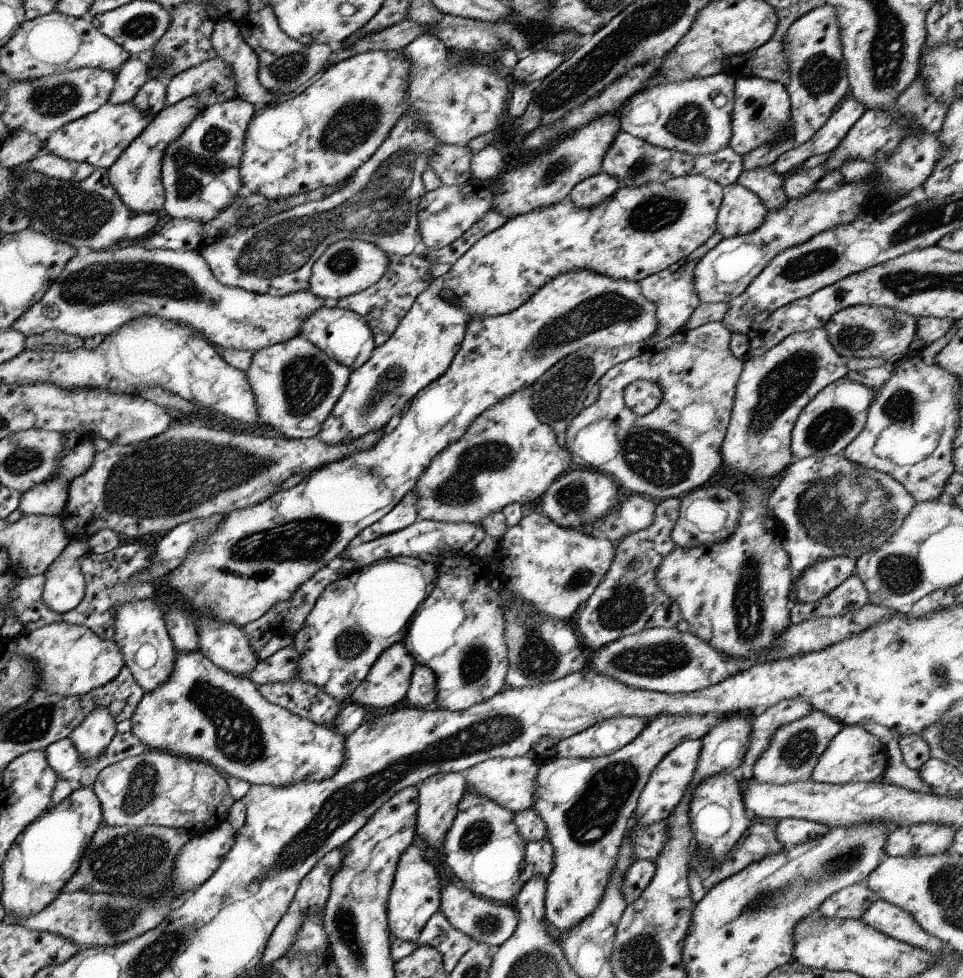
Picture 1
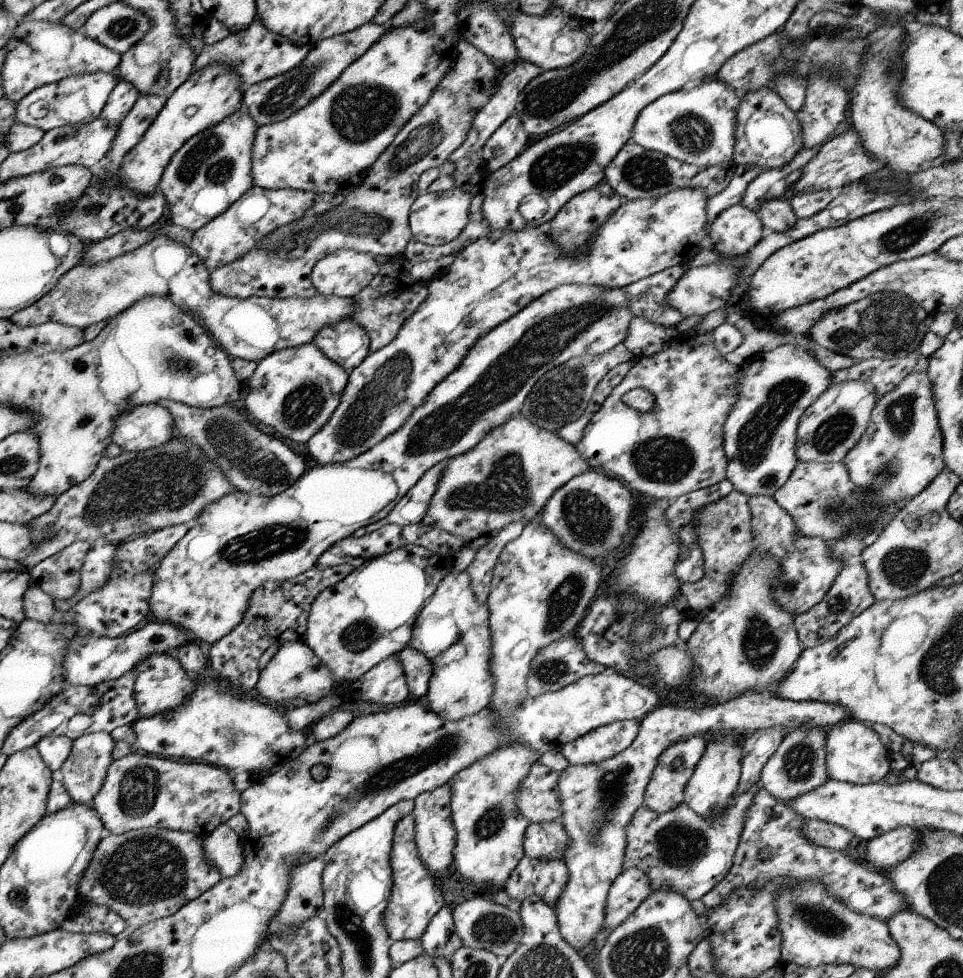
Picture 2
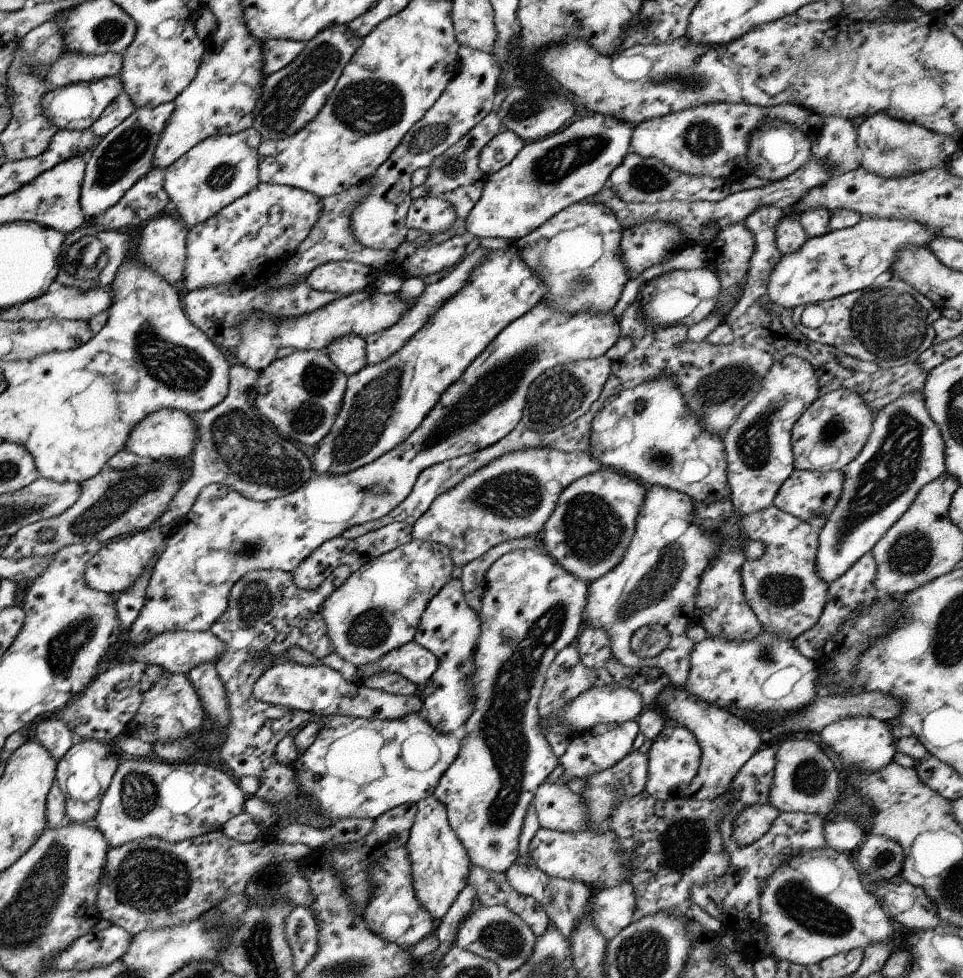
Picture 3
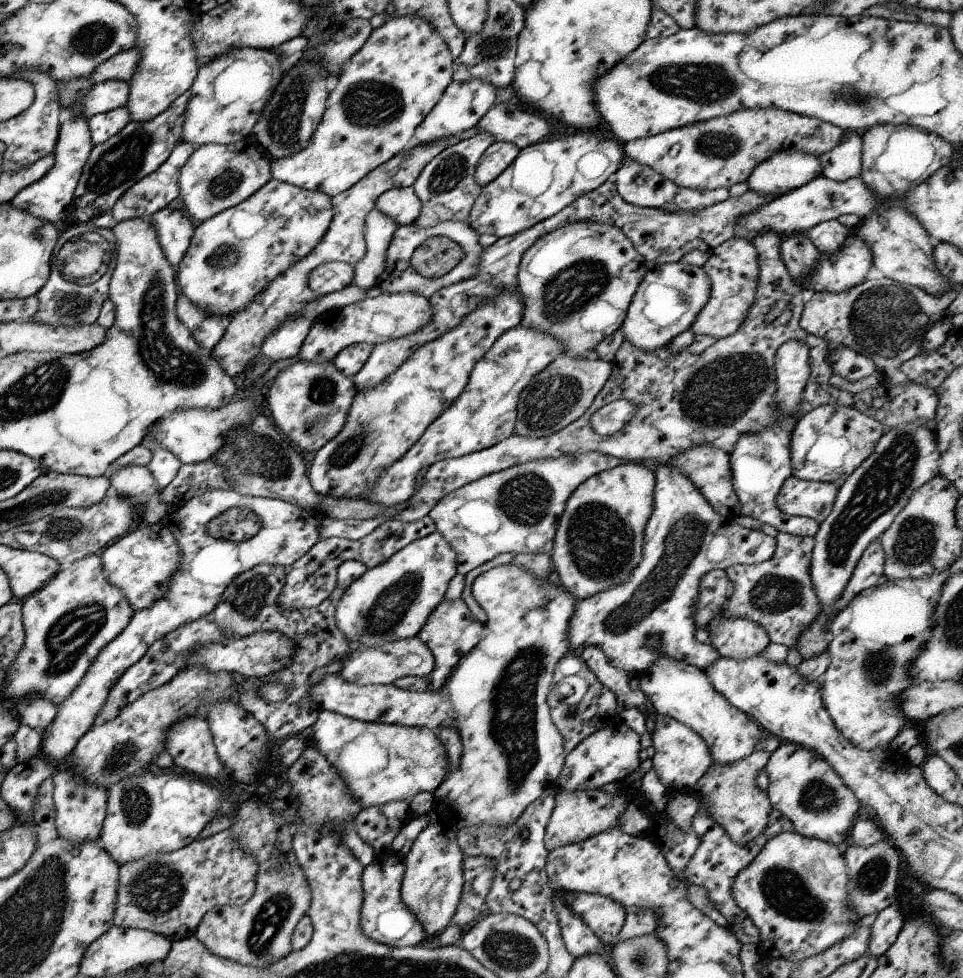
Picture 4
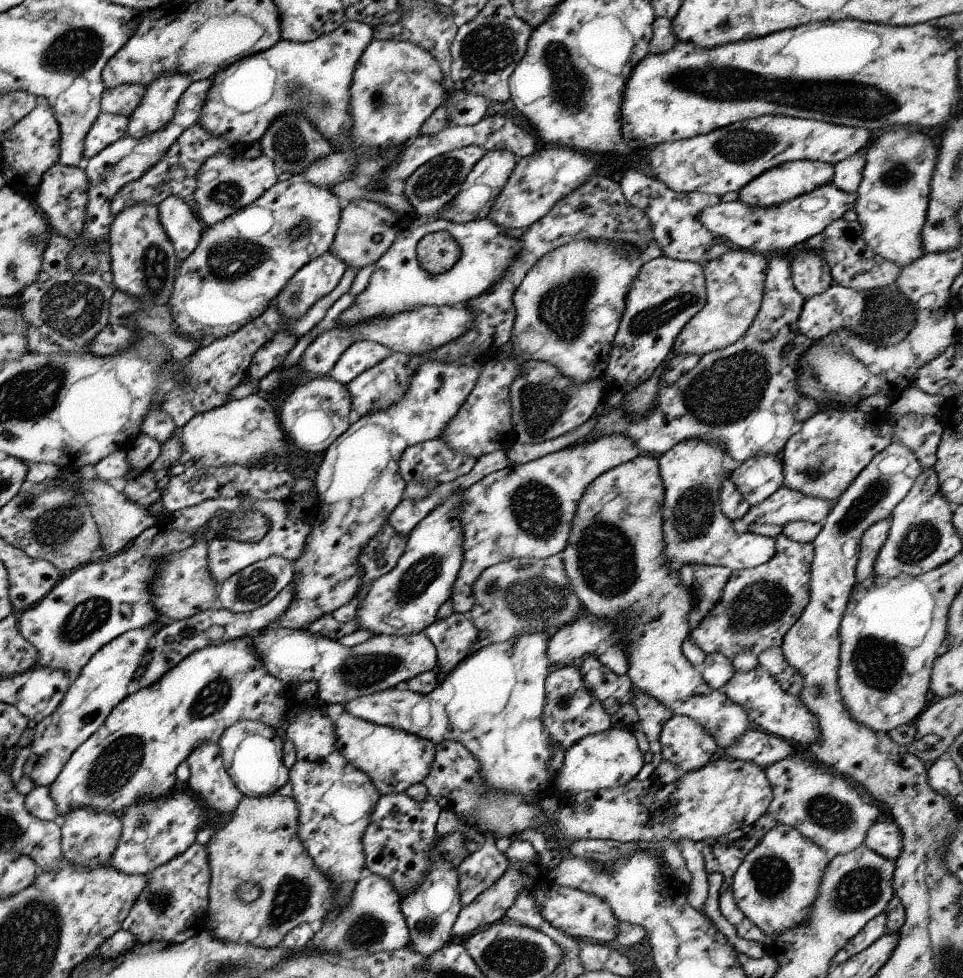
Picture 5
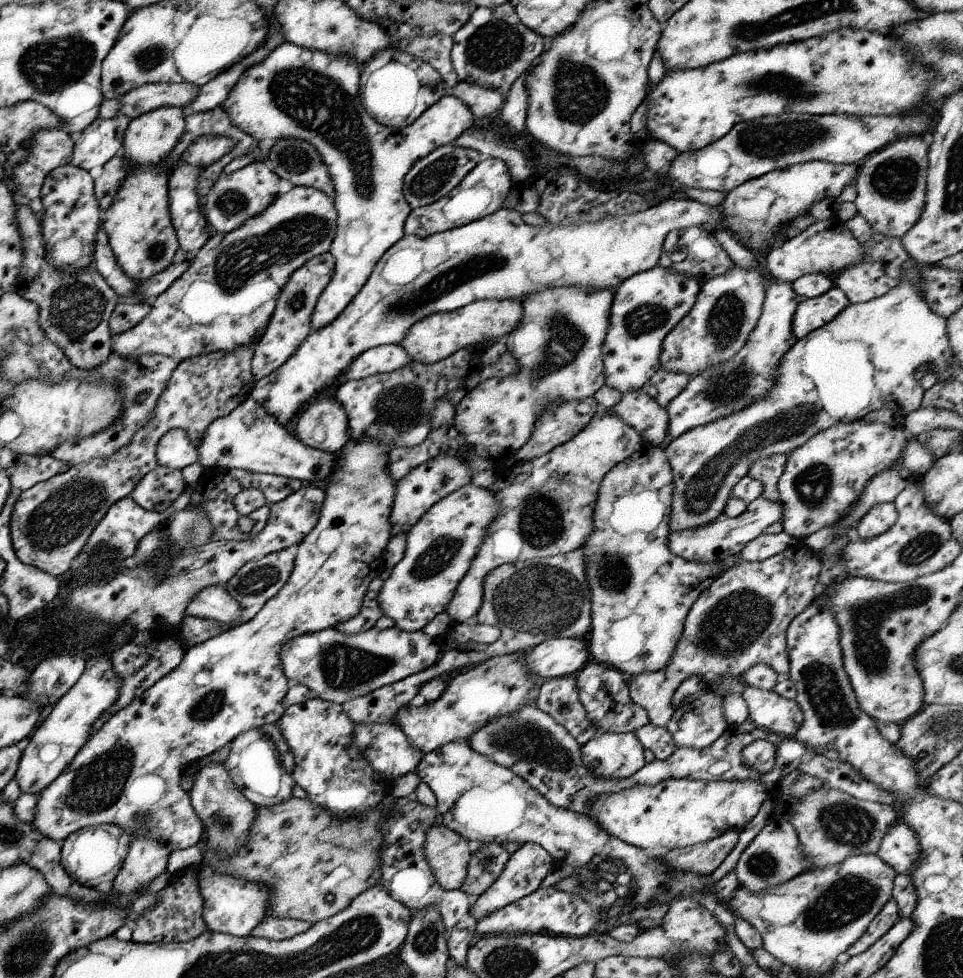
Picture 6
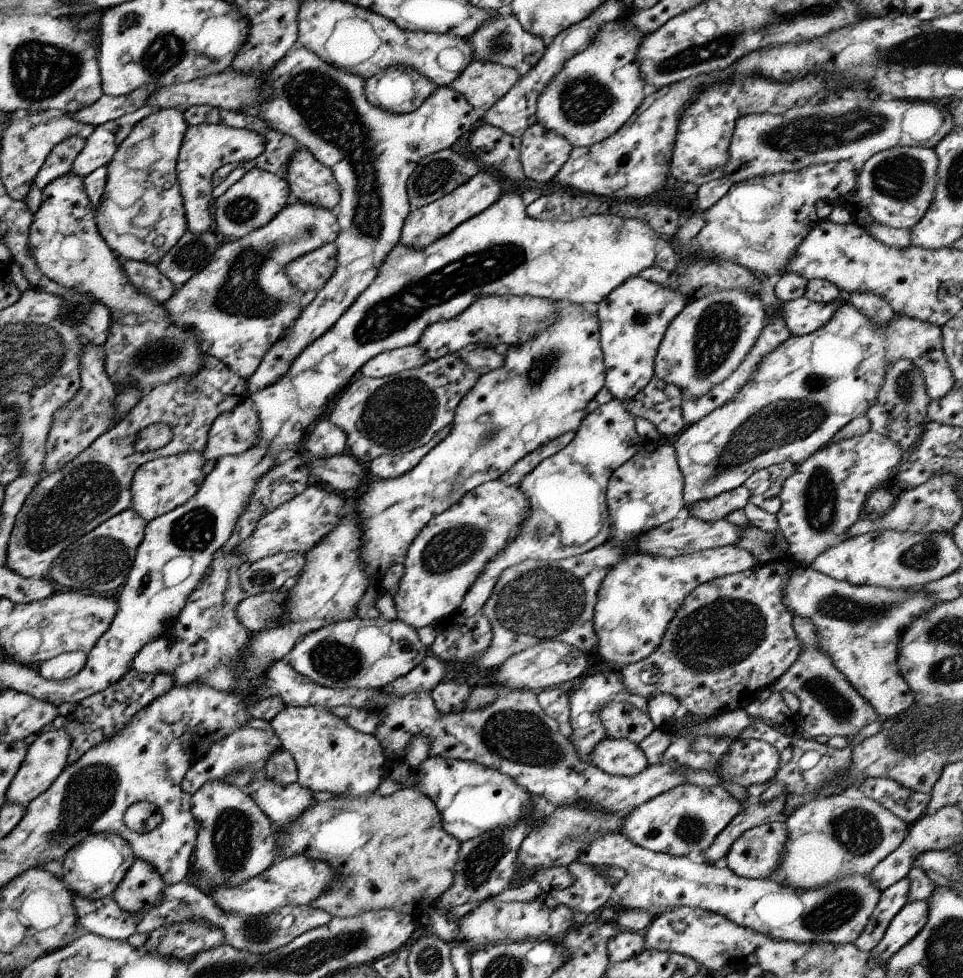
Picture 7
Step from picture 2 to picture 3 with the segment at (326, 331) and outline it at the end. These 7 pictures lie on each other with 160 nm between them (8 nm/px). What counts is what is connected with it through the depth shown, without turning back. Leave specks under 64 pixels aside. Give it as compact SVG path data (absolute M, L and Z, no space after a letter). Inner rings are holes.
M347 334L333 340L322 351L345 377L366 366L365 342L363 337L355 334Z

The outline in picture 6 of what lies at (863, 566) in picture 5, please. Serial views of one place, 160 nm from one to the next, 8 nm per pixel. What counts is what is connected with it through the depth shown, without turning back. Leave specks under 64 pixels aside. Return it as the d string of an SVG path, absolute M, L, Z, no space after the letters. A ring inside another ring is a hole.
M892 502L876 504L863 513L852 534L860 539L873 538L885 532L897 517L897 511Z

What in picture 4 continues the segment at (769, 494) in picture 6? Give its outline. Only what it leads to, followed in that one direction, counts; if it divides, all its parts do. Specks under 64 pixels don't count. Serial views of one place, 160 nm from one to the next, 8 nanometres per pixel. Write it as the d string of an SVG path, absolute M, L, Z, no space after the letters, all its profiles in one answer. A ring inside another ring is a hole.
M759 233L757 237L751 240L752 245L757 251L758 260L758 279L755 291L755 298L751 308L748 310L743 322L739 328L728 337L717 339L711 346L708 346L699 354L687 352L687 349L680 350L678 353L670 353L668 344L665 347L658 348L650 353L644 353L642 350L636 349L632 344L623 341L615 353L615 357L610 361L611 372L606 378L605 384L601 390L595 395L591 401L589 408L583 414L553 434L546 437L531 438L516 435L514 432L505 440L494 444L492 447L480 450L454 459L443 459L429 465L424 474L422 485L416 489L408 500L408 508L400 513L395 513L391 517L375 517L372 519L332 519L323 516L323 520L318 524L318 536L321 539L329 537L343 537L350 541L356 541L370 533L376 526L379 526L385 519L397 519L398 521L414 521L428 514L433 505L448 492L470 483L479 477L505 470L524 463L525 461L539 460L540 458L553 457L557 458L565 455L578 455L589 451L599 451L601 454L607 454L618 458L621 462L629 462L640 460L657 460L659 464L666 461L691 447L710 445L713 448L722 450L729 454L735 443L747 433L758 433L759 431L770 429L776 424L780 418L780 412L776 409L774 403L775 394L775 373L773 357L775 351L788 340L798 340L804 342L808 346L809 355L809 374L805 381L800 396L800 412L792 418L794 421L801 418L801 414L808 413L819 405L835 404L837 406L849 406L855 408L859 412L870 416L880 422L884 426L885 432L893 430L905 423L915 423L917 426L928 428L934 434L936 427L935 411L937 404L937 395L930 388L911 383L901 389L887 382L878 384L876 390L861 392L861 394L841 394L841 390L827 384L829 376L831 376L831 368L825 362L826 350L828 346L816 336L805 332L798 323L804 304L813 296L813 291L809 289L801 290L794 280L789 276L783 261L781 261L780 244L781 239L773 233ZM616 400L626 400L632 402L634 406L634 415L619 430L616 430L611 436L599 436L590 427L590 416L599 410L603 405Z

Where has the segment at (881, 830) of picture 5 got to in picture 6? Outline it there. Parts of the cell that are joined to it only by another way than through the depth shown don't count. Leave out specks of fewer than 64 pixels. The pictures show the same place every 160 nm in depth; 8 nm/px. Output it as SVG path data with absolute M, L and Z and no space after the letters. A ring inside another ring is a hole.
M897 822L883 835L876 855L898 875L908 873L916 866L920 852L915 831L903 822Z

